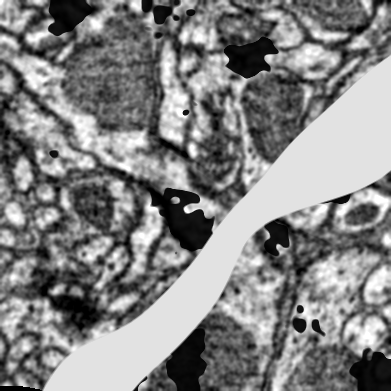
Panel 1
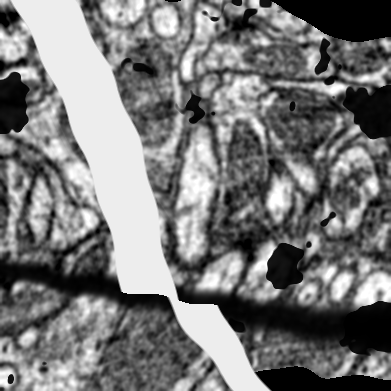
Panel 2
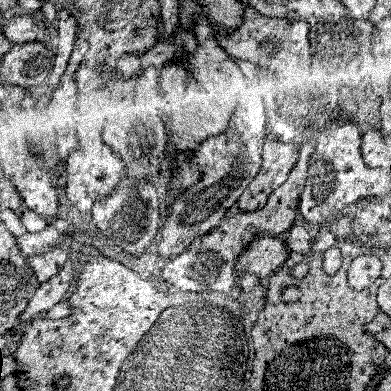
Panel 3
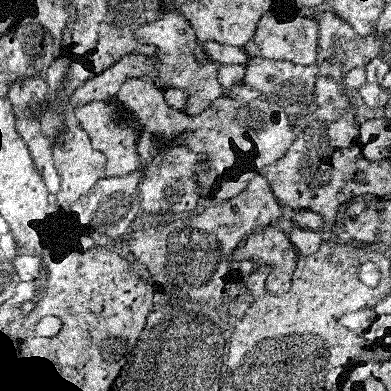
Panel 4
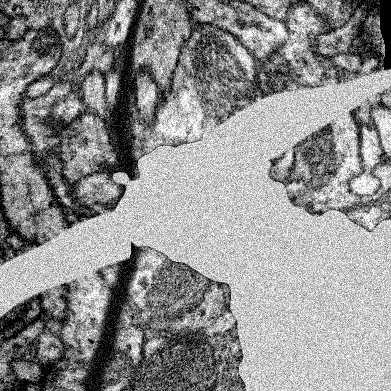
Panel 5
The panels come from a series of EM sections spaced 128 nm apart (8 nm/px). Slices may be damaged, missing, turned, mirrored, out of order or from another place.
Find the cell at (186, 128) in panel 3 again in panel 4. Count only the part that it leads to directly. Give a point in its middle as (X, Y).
(182, 66)

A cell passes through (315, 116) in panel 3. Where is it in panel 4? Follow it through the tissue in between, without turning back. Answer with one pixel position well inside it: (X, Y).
(289, 84)

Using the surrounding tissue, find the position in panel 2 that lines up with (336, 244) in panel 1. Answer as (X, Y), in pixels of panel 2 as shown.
(328, 251)

